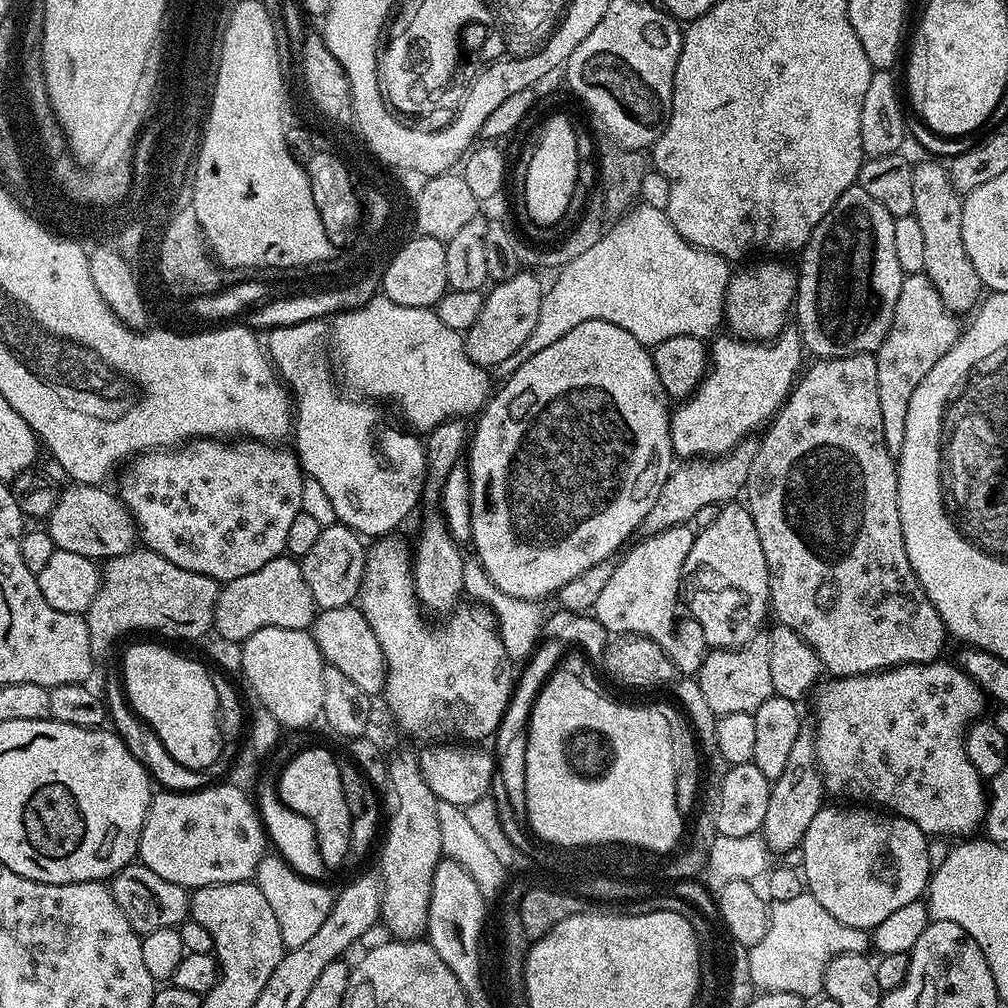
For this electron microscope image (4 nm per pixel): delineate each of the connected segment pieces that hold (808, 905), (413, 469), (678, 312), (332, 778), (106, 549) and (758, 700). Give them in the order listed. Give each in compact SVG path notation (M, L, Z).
M805 890L798 898L775 902L768 914L768 929L754 947L748 949L750 975L761 993L785 992L805 998L823 993L826 966L842 954L864 954L869 951L870 936L865 929L846 926L834 918Z
M319 319L304 321L301 324L271 329L267 333L268 340L266 336L266 351L277 373L282 377L283 383L287 385L294 397L296 458L300 461L300 467L304 469L305 477L311 483L313 480L320 487L321 494L328 499L328 504L336 515L333 517L339 523L354 529L361 537L383 538L395 533L396 527L415 510L416 503L421 503L424 482L428 474L428 463L424 457L425 441L411 431L403 432L380 409L383 407L379 403L368 398L343 396L336 389L337 377L334 375L329 353L326 351L326 328L322 325L324 324Z
M641 203L625 212L622 219L616 221L612 229L604 235L602 242L586 250L586 254L578 254L574 262L564 265L555 273L556 281L547 285L542 298L538 323L534 325L534 330L530 330L526 342L518 346L516 353L510 354L506 362L498 362L494 369L495 379L500 382L508 380L510 374L514 374L518 366L522 366L522 362L534 358L538 350L546 350L546 346L558 342L562 334L574 330L574 326L584 320L614 322L614 326L622 326L626 334L634 334L634 338L638 338L638 342L645 346L655 346L666 342L666 338L679 336L711 337L717 331L715 328L724 320L724 295L728 289L729 275L729 261L686 242L686 238L682 238L682 234L674 230L665 209L652 208L649 204Z
M303 747L289 762L279 777L279 794L282 803L294 813L300 814L314 826L318 848L321 850L325 869L340 868L349 859L350 806L346 806L346 794L342 794L340 760L332 757L324 748Z
M72 482L67 486L69 488L65 487L61 491L54 510L46 517L46 531L50 534L50 538L57 548L74 550L74 554L82 554L86 558L97 562L107 562L113 560L115 556L131 552L133 548L137 547L138 529L136 519L130 514L130 510L115 491L107 492L107 487L99 484L77 484Z
M761 634L743 648L717 648L705 655L698 673L698 691L702 698L706 698L716 717L756 712L766 698L774 695L770 678L770 650L770 636Z

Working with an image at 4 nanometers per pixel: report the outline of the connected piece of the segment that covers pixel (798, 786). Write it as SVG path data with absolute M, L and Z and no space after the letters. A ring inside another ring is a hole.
M801 731L800 739L790 750L790 758L786 761L786 770L782 770L782 778L771 781L772 793L770 803L766 806L762 835L773 853L788 852L791 848L792 851L799 849L810 822L814 822L814 814L818 814L825 803L824 779L816 764L813 740L811 731Z

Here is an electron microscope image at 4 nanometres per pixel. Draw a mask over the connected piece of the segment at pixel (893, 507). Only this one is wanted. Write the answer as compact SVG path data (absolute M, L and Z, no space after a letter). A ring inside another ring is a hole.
M873 353L854 354L853 356L834 356L831 358L820 358L815 361L816 365L812 369L805 371L803 375L796 381L796 387L792 389L784 405L780 407L779 412L772 417L767 425L766 431L759 437L758 454L754 454L754 463L750 465L750 474L746 485L746 507L748 512L754 518L754 522L758 526L758 538L762 542L762 554L766 554L766 566L768 567L768 585L772 591L772 599L770 601L770 612L773 617L777 616L779 623L801 636L806 643L811 646L820 659L821 665L825 669L828 668L833 677L837 676L861 676L862 674L870 674L871 672L884 672L887 668L897 668L899 664L930 664L933 660L941 659L944 648L944 640L946 641L946 629L942 618L938 614L938 610L934 608L934 602L930 602L930 598L926 594L926 590L922 590L922 586L918 582L918 578L914 574L914 570L910 566L910 558L906 554L906 538L902 538L902 518L899 514L898 506L898 474L896 473L897 461L894 459L894 453L886 446L886 434L882 430L882 406L878 402L878 366L876 365L876 357Z

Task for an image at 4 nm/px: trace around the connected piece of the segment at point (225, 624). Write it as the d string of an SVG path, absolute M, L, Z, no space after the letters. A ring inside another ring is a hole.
M287 554L266 562L254 574L242 574L242 578L227 581L221 587L220 597L214 610L214 632L227 640L244 641L250 634L270 626L282 626L286 630L311 629L318 615L314 594L302 578L299 559Z

